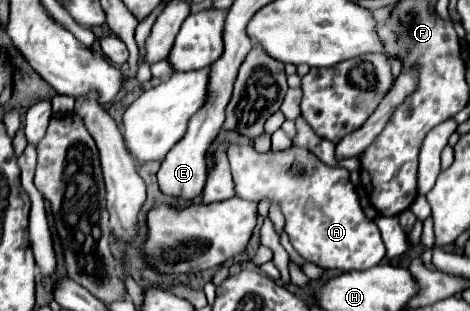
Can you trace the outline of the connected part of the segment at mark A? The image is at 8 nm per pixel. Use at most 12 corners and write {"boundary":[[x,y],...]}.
{"boundary":[[230,146],[236,196],[278,202],[324,270],[386,258],[346,168]]}

